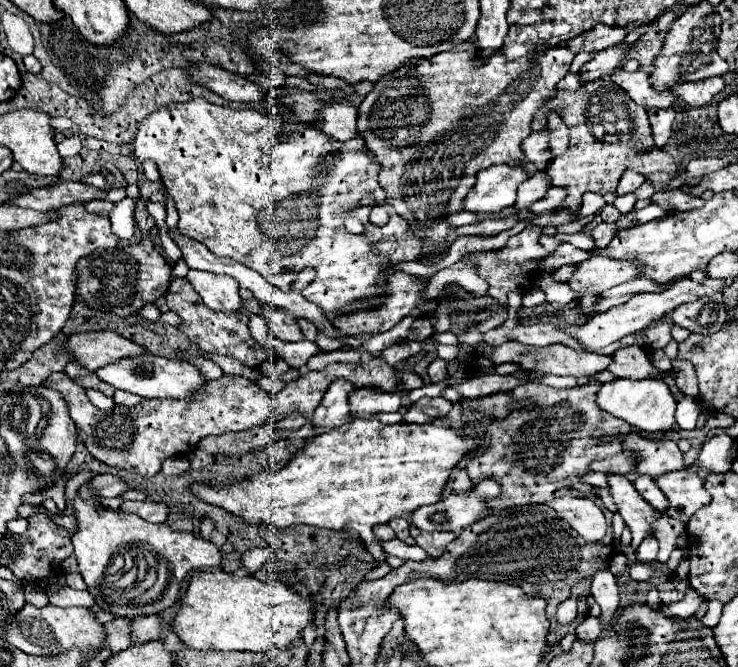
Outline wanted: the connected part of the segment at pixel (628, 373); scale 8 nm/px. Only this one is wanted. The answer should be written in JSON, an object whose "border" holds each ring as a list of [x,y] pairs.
{"border":[[[623,346],[617,352],[613,352],[611,358],[613,362],[609,364],[607,370],[617,378],[641,380],[641,378],[659,378],[663,374],[649,362],[647,352],[641,350],[639,346]]]}

